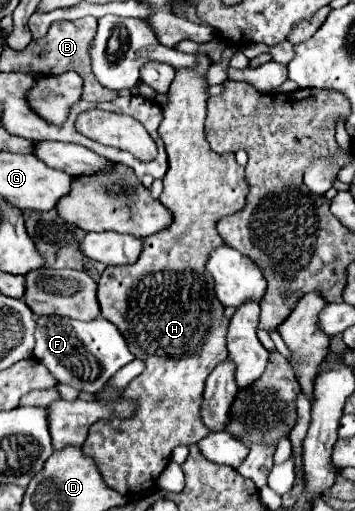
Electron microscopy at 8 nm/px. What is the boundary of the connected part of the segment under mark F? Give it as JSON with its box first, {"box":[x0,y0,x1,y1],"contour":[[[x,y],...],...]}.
{"box":[34,316,134,394],"contour":[[[40,316],[36,322],[38,328],[34,356],[46,364],[58,382],[74,386],[76,390],[96,394],[122,366],[134,360],[120,330],[102,316],[88,322],[62,316]]]}

